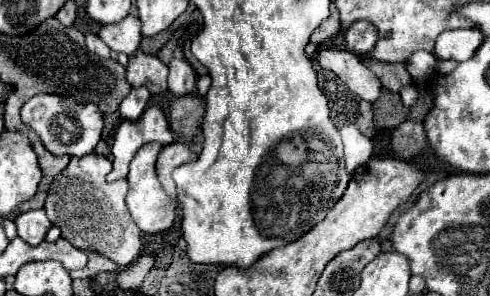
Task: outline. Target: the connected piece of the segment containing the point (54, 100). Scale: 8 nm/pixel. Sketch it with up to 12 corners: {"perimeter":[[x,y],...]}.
{"perimeter":[[39,93],[21,121],[53,155],[93,153],[103,115],[91,103]]}

